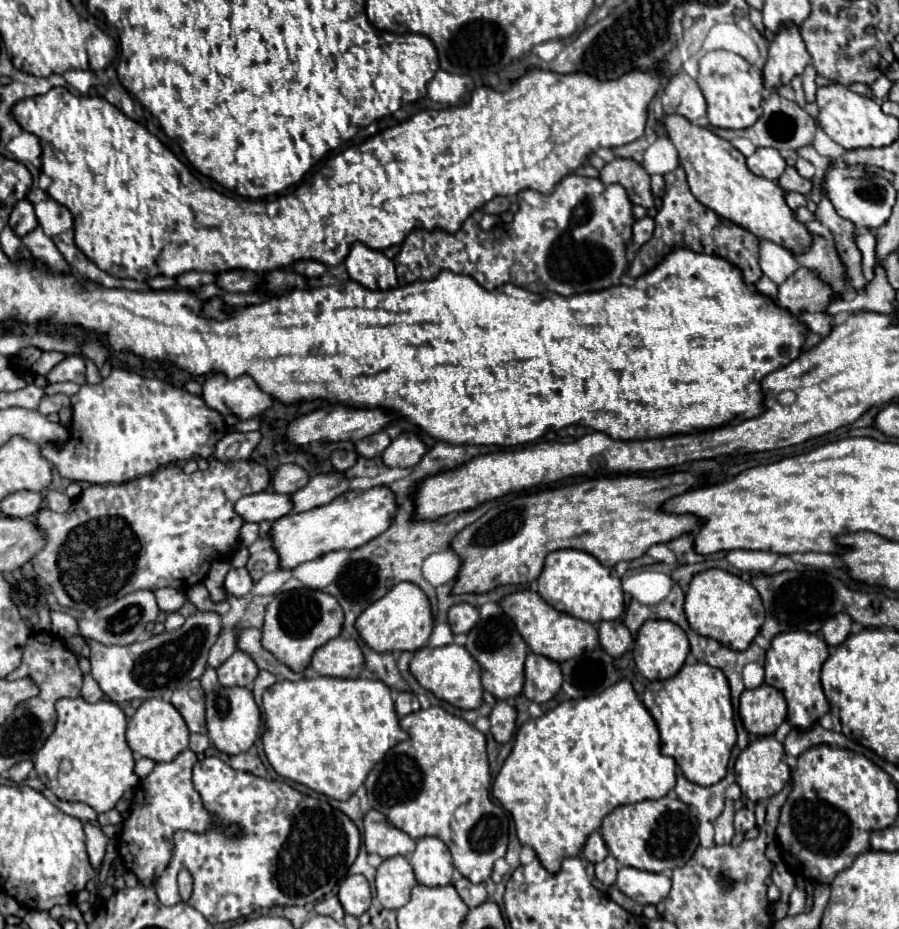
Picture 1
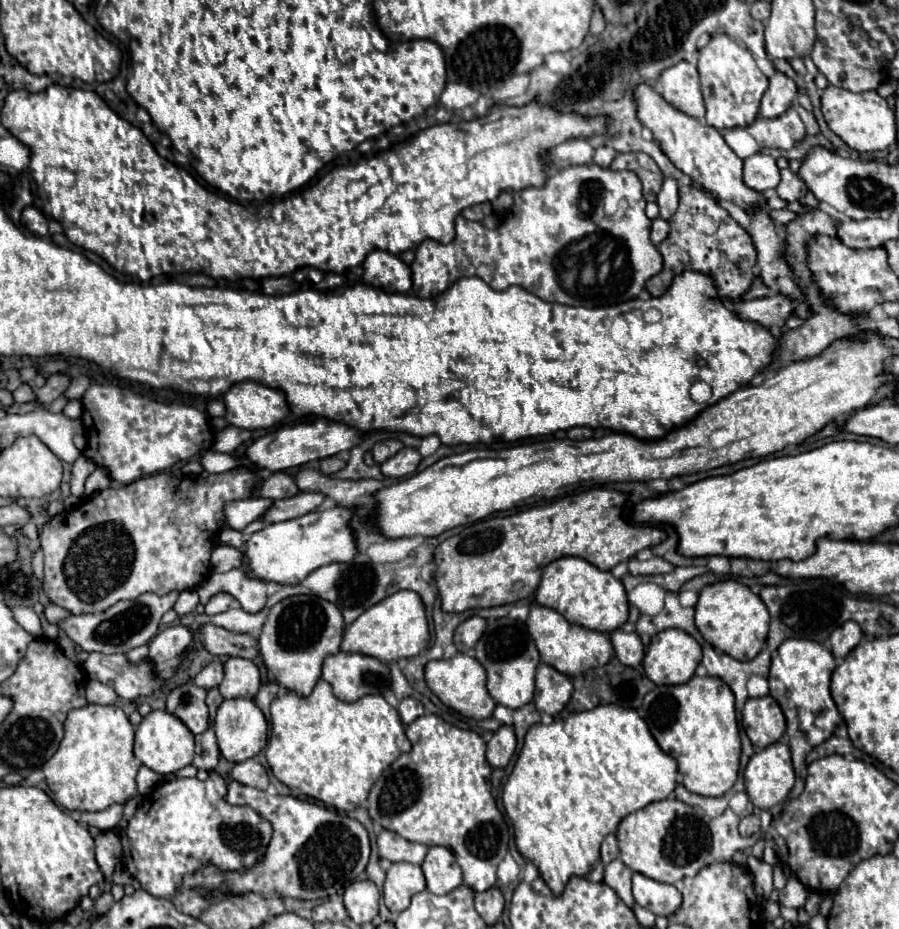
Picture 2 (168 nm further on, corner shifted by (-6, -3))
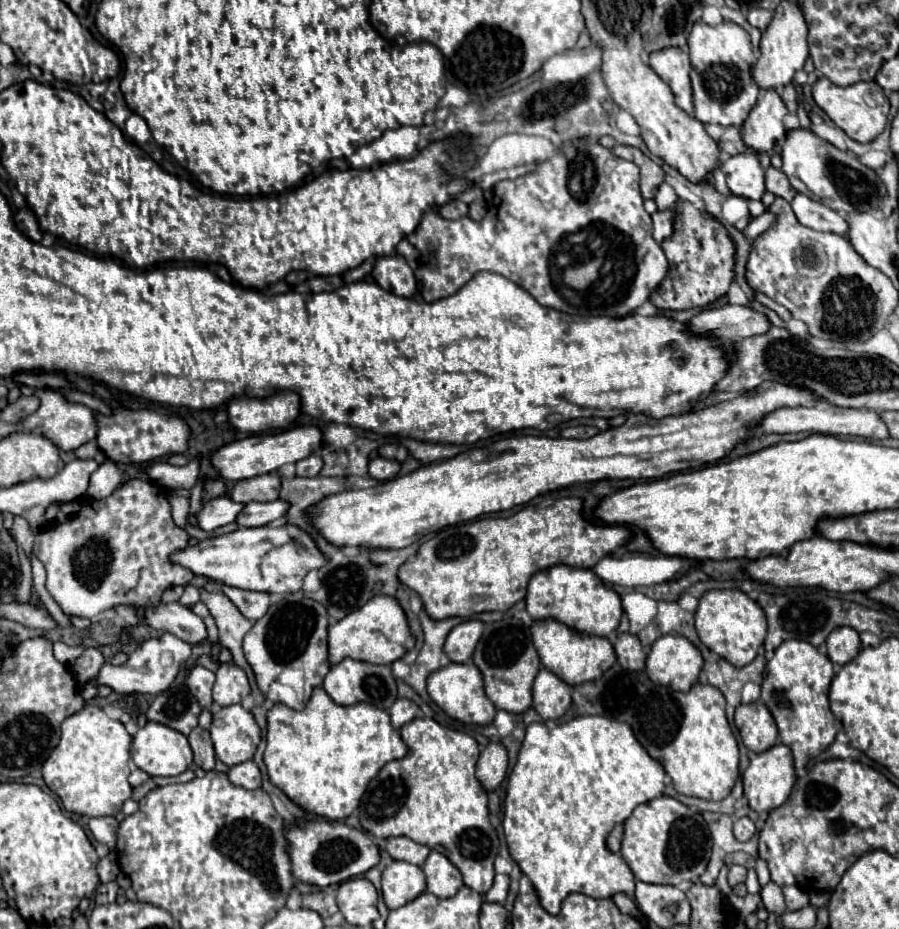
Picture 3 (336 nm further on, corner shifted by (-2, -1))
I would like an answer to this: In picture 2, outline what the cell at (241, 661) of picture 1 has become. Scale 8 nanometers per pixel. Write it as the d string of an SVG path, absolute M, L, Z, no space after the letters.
M231 656L223 664L225 676L219 684L219 692L223 698L255 698L261 682L259 682L259 670L251 660Z

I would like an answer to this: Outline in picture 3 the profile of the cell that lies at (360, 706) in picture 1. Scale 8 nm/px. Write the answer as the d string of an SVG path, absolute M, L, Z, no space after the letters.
M315 688L311 700L303 710L293 710L285 704L275 704L267 712L267 748L263 754L269 780L281 788L295 804L315 812L327 820L343 820L357 806L367 790L367 784L391 760L407 754L399 732L393 730L389 714L371 702L357 702L351 706L335 704L323 688Z

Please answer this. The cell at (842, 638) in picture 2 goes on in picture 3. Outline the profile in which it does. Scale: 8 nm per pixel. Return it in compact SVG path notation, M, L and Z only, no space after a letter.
M841 626L833 630L827 638L827 656L831 658L833 664L839 666L849 662L849 658L853 658L853 654L857 654L859 648L861 648L859 632L853 630L851 626Z

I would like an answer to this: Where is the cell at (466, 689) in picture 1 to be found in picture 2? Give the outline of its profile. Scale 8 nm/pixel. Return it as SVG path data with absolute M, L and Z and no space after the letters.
M457 654L449 660L433 660L425 666L425 680L427 680L429 690L433 694L437 694L437 698L445 706L457 710L459 714L463 714L467 718L475 718L475 720L485 720L485 718L493 716L493 710L497 704L487 692L485 668L481 668L481 664L473 656Z

